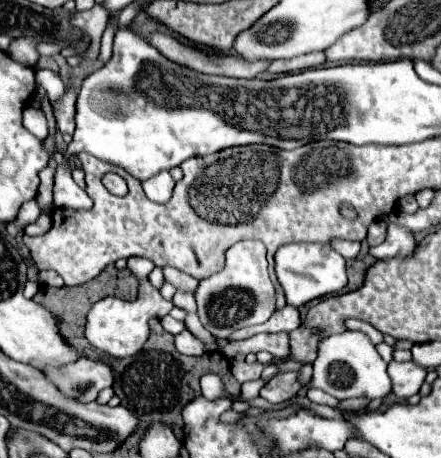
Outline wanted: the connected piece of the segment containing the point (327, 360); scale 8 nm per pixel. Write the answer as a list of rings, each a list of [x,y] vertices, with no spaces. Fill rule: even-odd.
[[[343,331],[319,341],[319,353],[313,361],[313,377],[307,387],[321,389],[339,401],[351,397],[383,399],[391,393],[391,379],[387,375],[387,363],[381,359],[369,337],[361,331]]]

